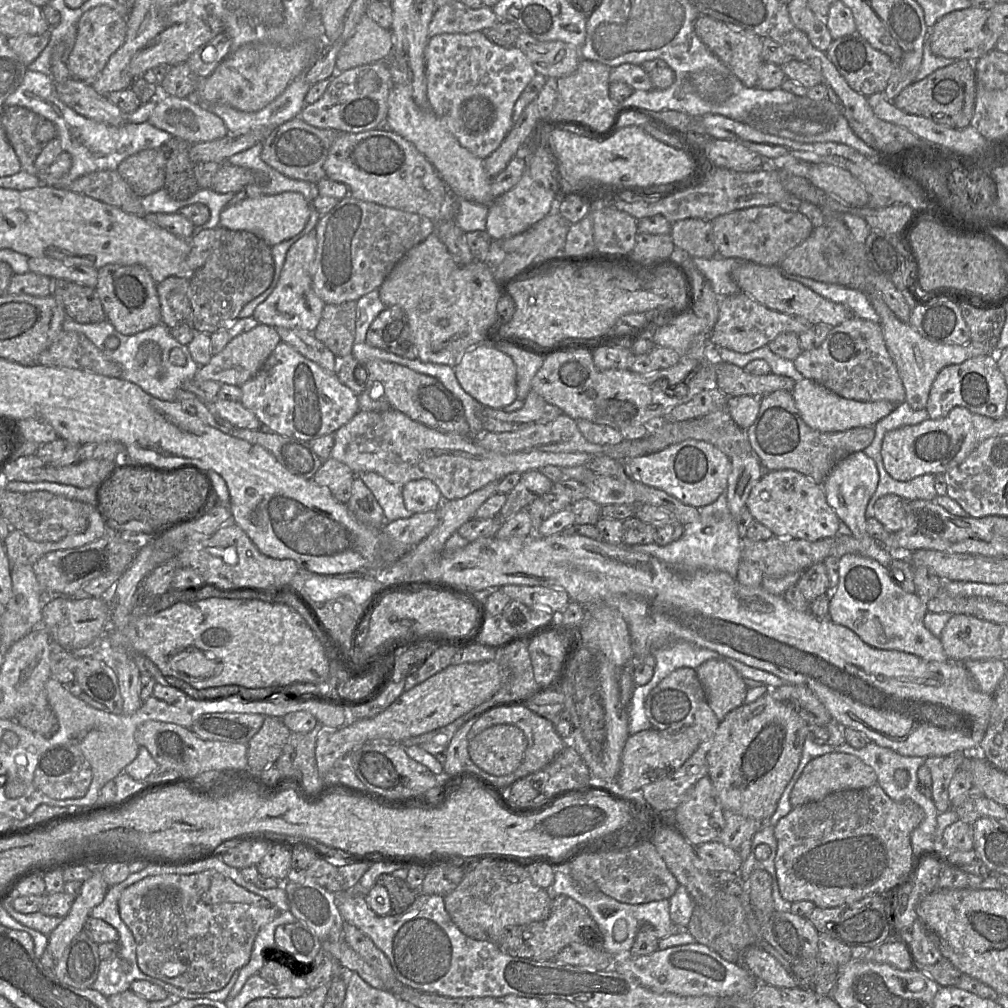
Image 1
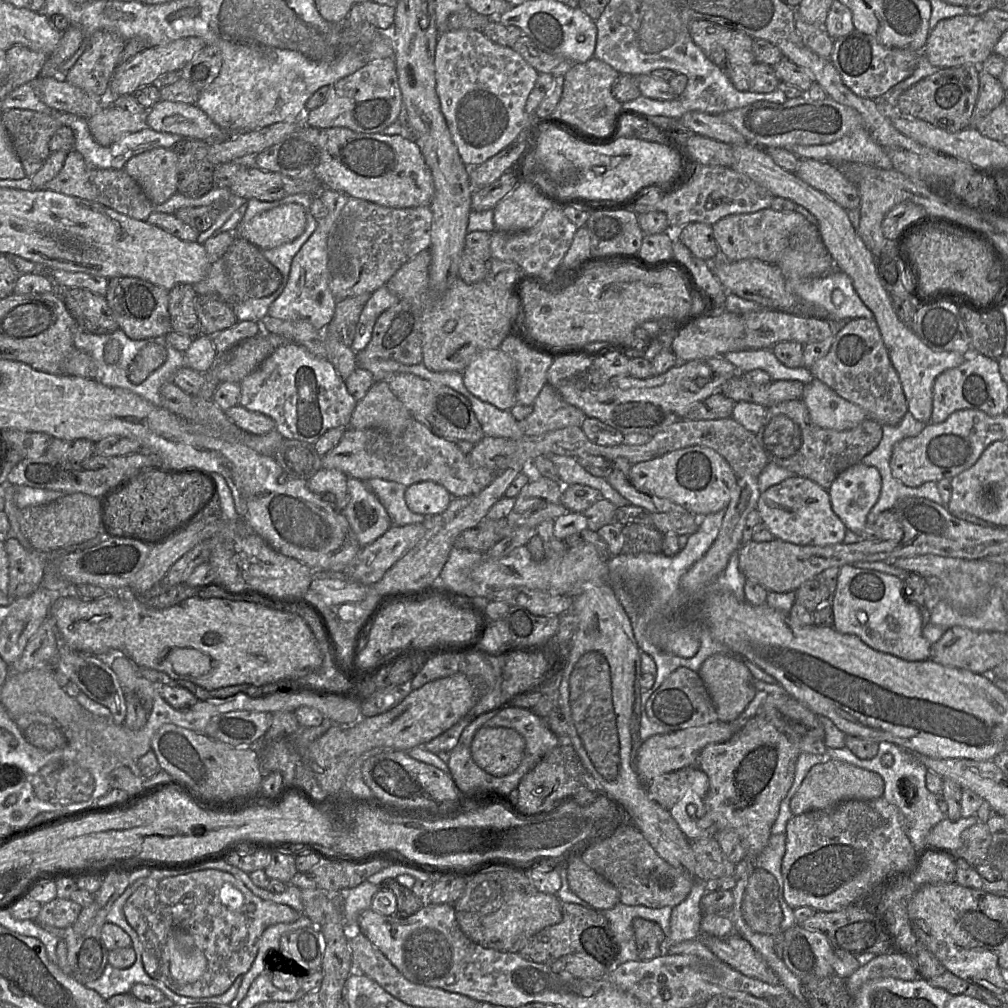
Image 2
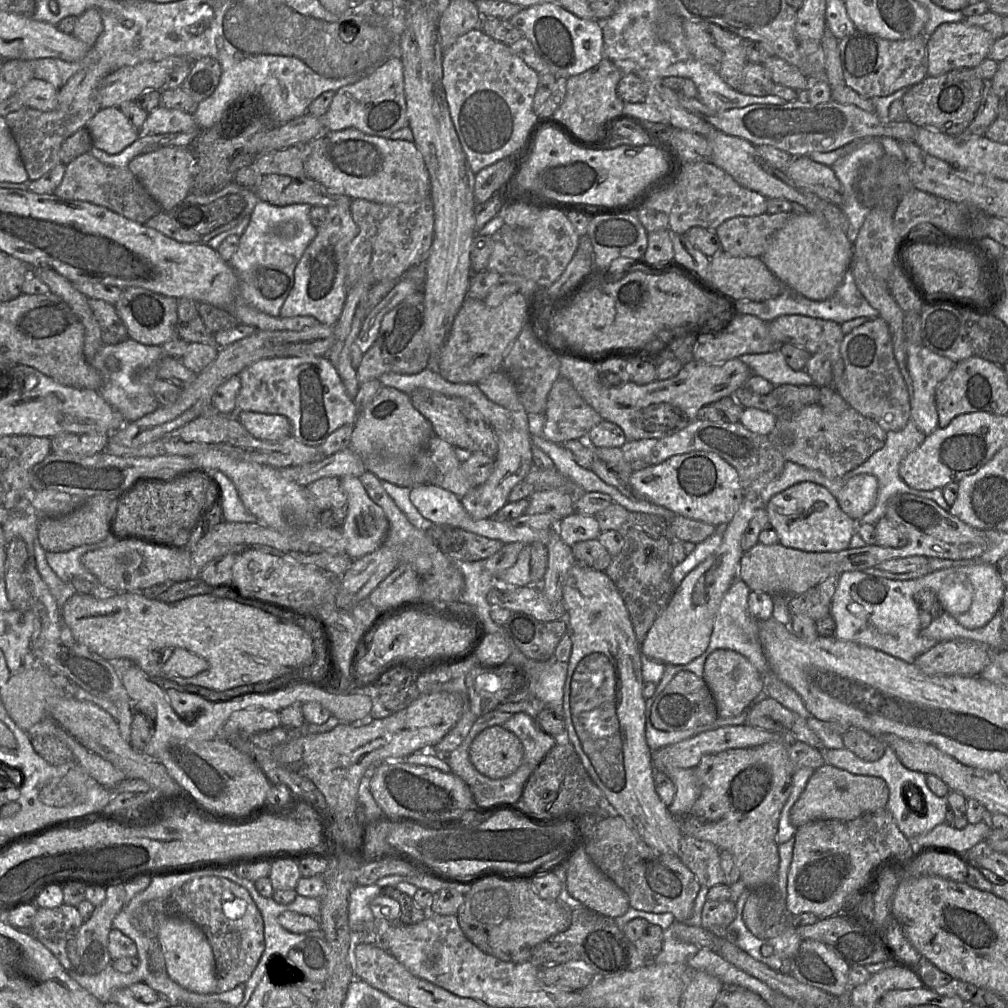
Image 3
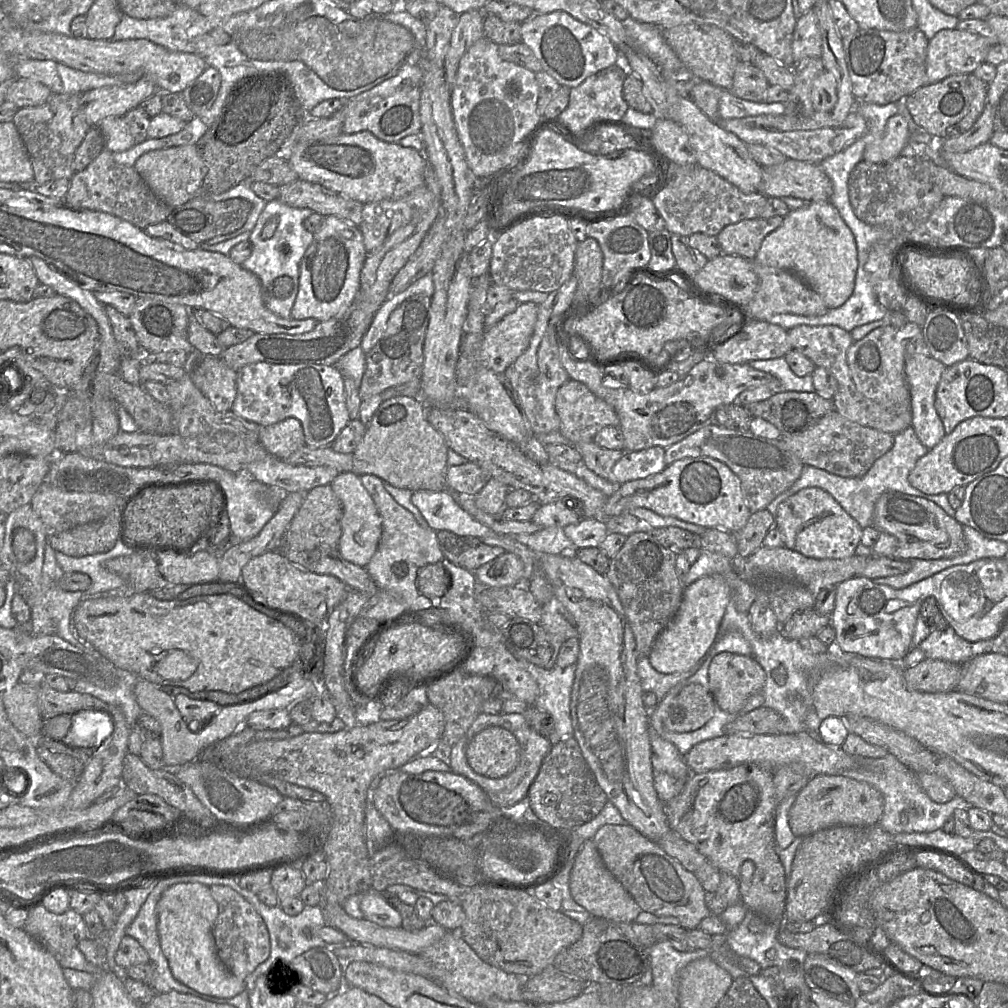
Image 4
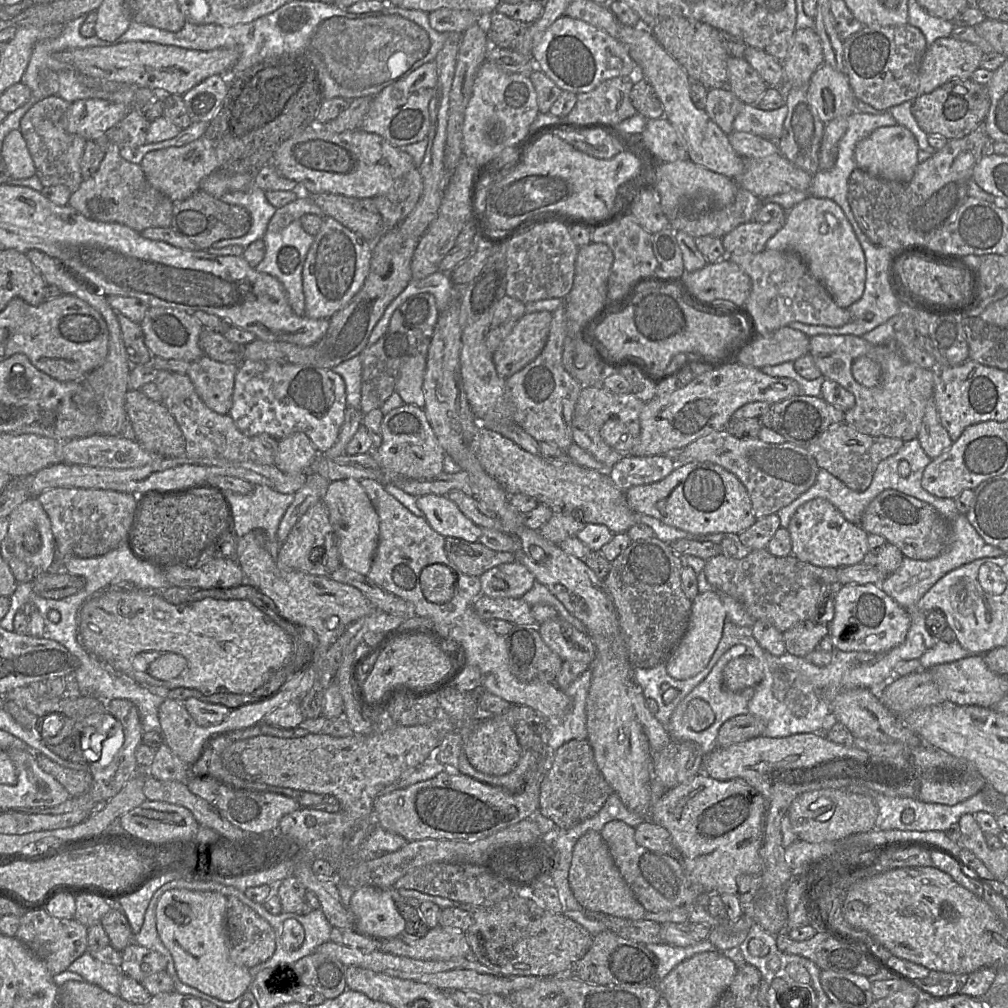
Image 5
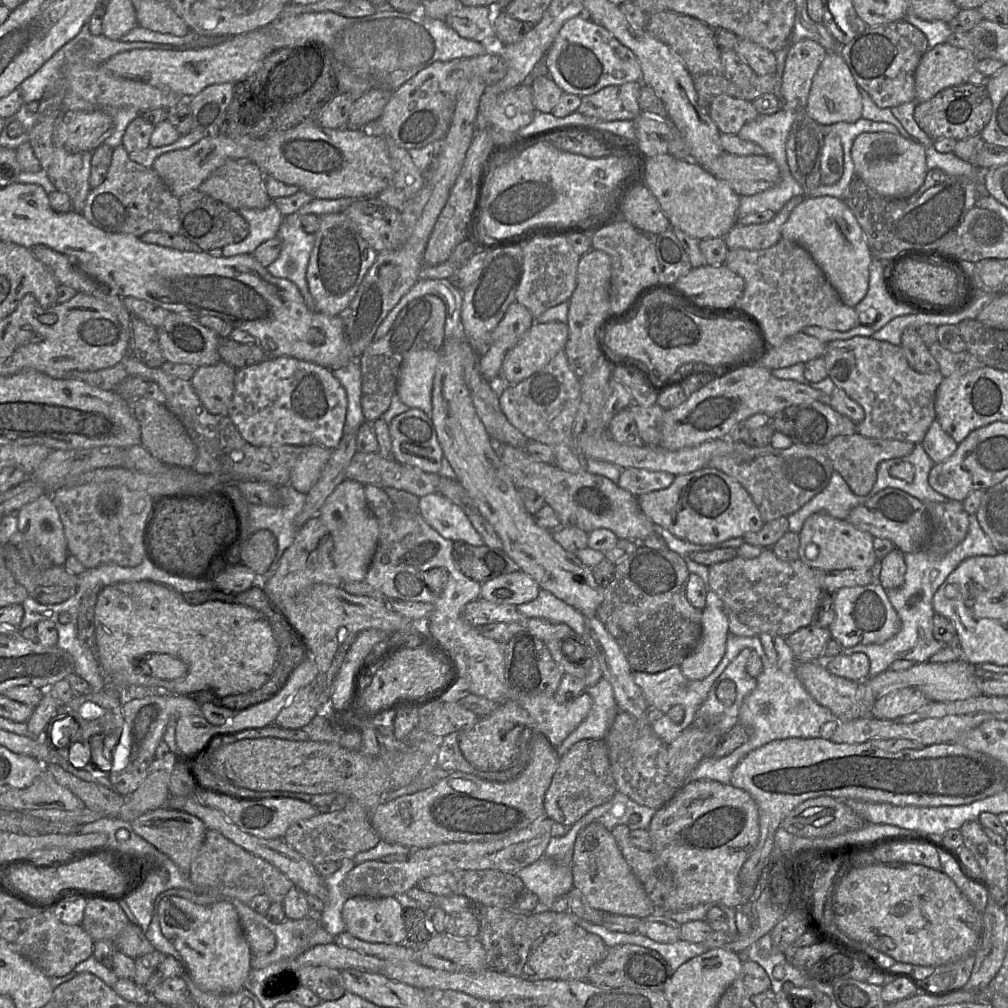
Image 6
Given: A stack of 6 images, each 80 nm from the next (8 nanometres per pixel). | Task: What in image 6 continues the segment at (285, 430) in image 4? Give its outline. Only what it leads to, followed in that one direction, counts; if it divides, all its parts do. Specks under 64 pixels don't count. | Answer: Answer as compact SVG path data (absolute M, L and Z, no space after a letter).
M322 445L306 446L308 446L307 452L299 457L292 468L288 484L303 494L307 494L318 481L332 452Z

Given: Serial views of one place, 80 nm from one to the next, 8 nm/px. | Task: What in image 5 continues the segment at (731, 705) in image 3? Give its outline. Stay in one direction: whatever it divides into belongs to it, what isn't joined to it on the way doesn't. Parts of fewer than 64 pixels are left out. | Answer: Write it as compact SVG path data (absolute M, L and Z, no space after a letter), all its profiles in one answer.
M752 654L735 658L723 670L723 682L731 691L756 687L764 678L762 665Z

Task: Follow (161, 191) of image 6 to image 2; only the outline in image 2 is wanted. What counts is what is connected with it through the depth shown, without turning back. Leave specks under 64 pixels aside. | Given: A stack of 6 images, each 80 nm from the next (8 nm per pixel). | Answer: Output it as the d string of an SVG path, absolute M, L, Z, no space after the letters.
M73 150L66 153L60 172L50 180L45 188L69 196L75 196L100 203L130 218L146 221L154 212L153 203L139 184L124 169L98 169L89 167L83 156Z

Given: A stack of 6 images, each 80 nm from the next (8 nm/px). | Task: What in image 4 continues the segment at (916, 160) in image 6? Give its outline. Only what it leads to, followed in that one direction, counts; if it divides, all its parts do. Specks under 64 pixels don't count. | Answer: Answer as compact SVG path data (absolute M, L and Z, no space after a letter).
M897 113L888 119L881 138L866 145L862 161L874 164L889 162L901 155L909 139L910 130L907 121Z

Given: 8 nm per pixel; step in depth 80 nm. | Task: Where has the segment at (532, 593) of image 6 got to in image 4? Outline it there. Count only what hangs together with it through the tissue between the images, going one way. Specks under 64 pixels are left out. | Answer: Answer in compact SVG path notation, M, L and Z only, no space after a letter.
M506 551L474 573L477 581L485 588L501 588L517 586L523 576L523 567L520 558Z

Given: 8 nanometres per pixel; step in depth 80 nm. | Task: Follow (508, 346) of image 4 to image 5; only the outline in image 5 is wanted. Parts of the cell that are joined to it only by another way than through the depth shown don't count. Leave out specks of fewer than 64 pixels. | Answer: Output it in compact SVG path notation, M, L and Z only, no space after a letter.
M548 311L526 313L492 354L496 370L509 378L532 362L544 348L552 320Z

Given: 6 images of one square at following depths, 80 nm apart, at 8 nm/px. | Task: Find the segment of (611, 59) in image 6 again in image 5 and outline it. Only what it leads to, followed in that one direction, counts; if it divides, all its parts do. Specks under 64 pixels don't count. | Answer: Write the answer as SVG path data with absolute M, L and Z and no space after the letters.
M562 16L543 34L532 50L535 66L561 90L590 92L605 80L635 76L637 65L626 47L606 32L578 19Z

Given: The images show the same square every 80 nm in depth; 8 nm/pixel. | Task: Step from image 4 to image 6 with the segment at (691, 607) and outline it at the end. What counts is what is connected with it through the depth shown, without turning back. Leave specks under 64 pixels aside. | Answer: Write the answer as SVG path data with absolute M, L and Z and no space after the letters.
M706 605L702 609L699 642L679 666L688 680L701 680L716 668L725 653L728 629L728 617L721 608Z

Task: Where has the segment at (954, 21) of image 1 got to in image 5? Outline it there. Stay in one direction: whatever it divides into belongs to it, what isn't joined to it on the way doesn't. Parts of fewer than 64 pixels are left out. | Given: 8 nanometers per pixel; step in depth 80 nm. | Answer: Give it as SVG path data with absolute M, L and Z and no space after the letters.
M951 36L936 39L927 47L919 71L919 94L927 94L953 79L965 79L980 67L983 51L975 44Z

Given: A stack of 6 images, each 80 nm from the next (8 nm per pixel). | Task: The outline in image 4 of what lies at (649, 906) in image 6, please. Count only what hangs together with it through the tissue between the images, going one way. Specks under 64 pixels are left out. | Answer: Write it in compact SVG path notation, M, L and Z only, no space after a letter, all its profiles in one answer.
M592 839L583 843L575 857L569 876L569 886L574 900L593 917L612 922L632 922L642 912L632 896L607 869Z

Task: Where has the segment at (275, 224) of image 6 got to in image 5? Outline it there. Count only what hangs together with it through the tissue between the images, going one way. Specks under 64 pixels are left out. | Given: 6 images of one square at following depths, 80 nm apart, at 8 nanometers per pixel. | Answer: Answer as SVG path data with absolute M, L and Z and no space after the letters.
M255 184L246 191L227 193L223 195L220 200L247 209L251 215L252 223L247 234L239 238L217 241L213 245L213 247L216 248L239 245L245 249L251 243L262 239L267 231L270 220L277 210L277 208L267 200L265 192Z

